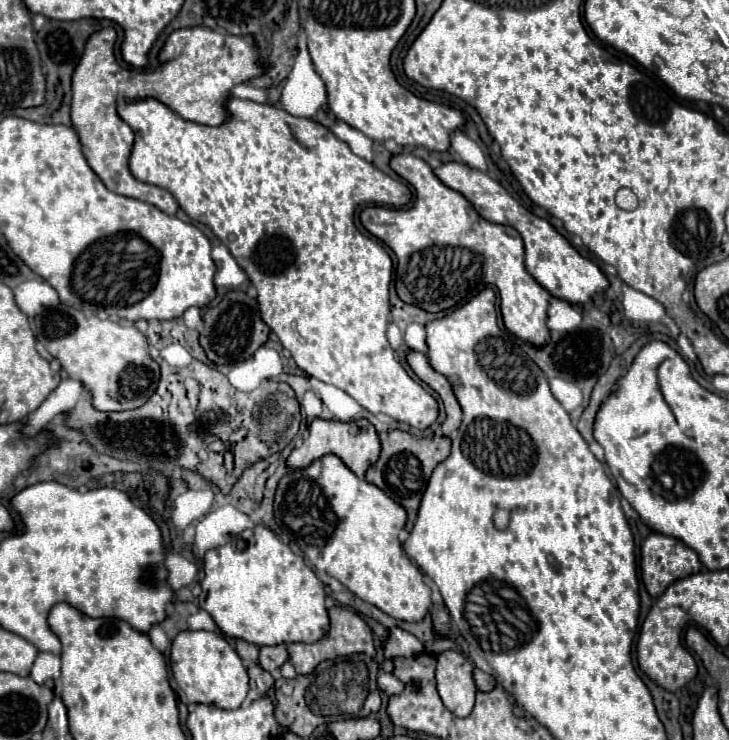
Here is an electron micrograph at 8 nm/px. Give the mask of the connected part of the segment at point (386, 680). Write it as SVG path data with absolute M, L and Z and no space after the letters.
M381 674L381 676L377 678L377 682L379 682L379 688L381 688L387 696L391 696L391 694L401 694L401 692L403 692L403 682L399 682L393 674Z

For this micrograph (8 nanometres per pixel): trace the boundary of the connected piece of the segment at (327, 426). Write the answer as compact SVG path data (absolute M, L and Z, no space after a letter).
M361 418L361 420L353 420L353 422L339 422L339 420L313 420L309 426L309 438L305 438L301 448L295 448L287 460L289 468L303 468L309 466L313 460L325 456L325 454L335 454L339 456L359 478L365 476L365 470L379 458L381 452L381 442L377 436L375 426Z

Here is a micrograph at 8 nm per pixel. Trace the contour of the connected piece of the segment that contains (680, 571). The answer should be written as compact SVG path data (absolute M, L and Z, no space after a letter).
M649 534L641 546L641 580L653 598L661 596L671 582L699 570L703 570L703 564L695 550L677 538Z

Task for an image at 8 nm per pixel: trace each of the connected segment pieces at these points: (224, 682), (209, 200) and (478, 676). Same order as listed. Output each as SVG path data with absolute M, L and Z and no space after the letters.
M179 632L171 648L171 670L177 684L176 695L181 703L187 705L215 704L223 710L239 708L249 690L249 676L241 658L219 632Z
M121 98L121 100L117 100L119 116L135 132L135 146L133 146L133 152L131 152L131 158L129 158L131 174L141 182L155 184L159 188L169 190L175 196L175 200L179 202L179 206L187 212L189 218L209 226L215 232L215 236L229 248L229 252L233 254L237 264L243 268L243 272L249 276L251 284L257 288L257 294L259 294L257 302L259 302L263 322L279 336L283 348L291 352L295 364L305 374L309 374L309 376L313 376L313 378L317 378L325 384L333 384L333 386L345 390L349 396L353 396L371 414L381 412L381 414L387 414L393 420L405 422L413 428L419 428L419 430L429 428L437 420L437 414L439 414L437 400L419 382L415 382L405 372L405 368L395 360L393 348L389 346L387 336L385 336L385 330L387 330L387 324L389 324L389 284L391 284L391 272L393 272L389 252L385 250L381 242L362 233L353 224L353 212L355 212L357 202L359 204L389 204L389 206L395 208L403 207L411 200L409 186L399 182L399 180L393 180L391 176L377 170L371 162L355 156L345 142L335 138L325 126L321 126L313 120L297 118L297 116L291 116L289 112L285 112L281 108L275 108L275 106L269 106L269 104L257 104L257 102L241 100L241 98L229 98L225 108L227 108L229 118L221 126L203 126L203 124L195 124L195 122L185 122L171 108L167 108L165 104L161 104L159 100L153 100L153 98L143 98L143 100L123 100Z
M477 666L473 668L473 680L475 680L475 684L477 684L479 690L491 690L491 686L493 686L493 678L487 672L479 670Z

